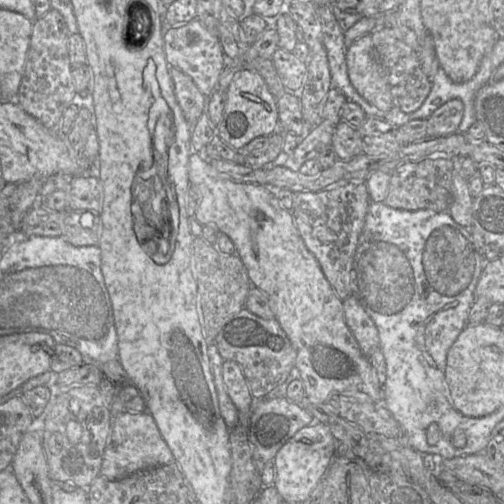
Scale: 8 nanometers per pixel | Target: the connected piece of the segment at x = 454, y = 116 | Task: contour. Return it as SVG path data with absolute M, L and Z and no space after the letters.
M452 99L437 108L427 119L428 137L443 137L458 132L464 105Z

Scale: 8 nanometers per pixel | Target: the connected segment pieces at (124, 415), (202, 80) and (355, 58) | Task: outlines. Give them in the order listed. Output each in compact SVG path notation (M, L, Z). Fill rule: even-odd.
M123 411L112 422L102 458L100 475L110 481L116 481L136 472L173 462L173 455L163 440L153 417L146 411L138 414Z
M198 19L169 26L163 35L168 65L188 75L199 91L205 97L209 97L215 91L221 71L226 65L226 57L219 39L213 36Z
M370 34L348 46L346 65L352 86L367 102L383 112L394 107L387 74L377 58Z

